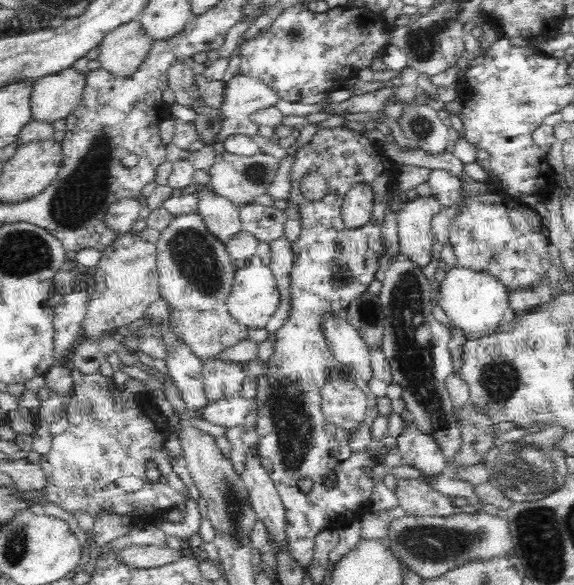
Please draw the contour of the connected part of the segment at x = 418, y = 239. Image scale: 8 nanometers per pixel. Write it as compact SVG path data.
M432 195L417 197L408 201L397 215L399 255L404 256L406 262L420 270L426 269L432 261L430 222L442 208L442 203Z

